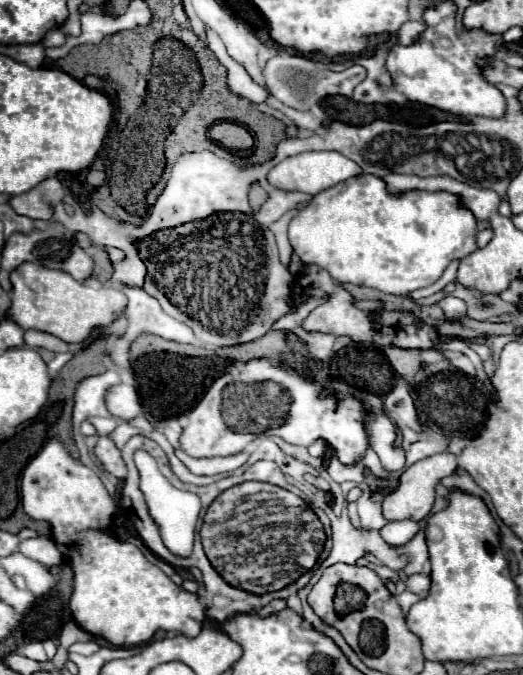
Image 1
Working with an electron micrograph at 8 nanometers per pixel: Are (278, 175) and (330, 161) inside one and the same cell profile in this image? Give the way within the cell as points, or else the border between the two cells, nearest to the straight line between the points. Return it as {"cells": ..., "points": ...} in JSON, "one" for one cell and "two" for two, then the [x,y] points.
{"cells":"one","points":[[305,170]]}

